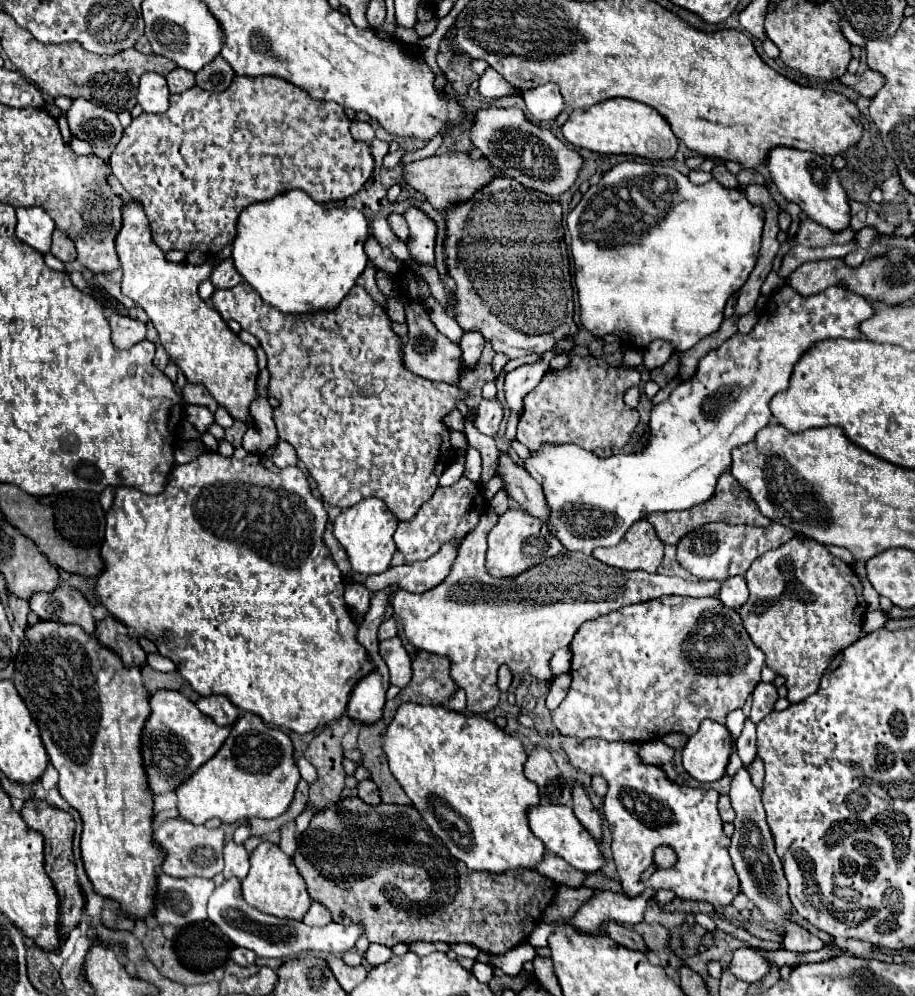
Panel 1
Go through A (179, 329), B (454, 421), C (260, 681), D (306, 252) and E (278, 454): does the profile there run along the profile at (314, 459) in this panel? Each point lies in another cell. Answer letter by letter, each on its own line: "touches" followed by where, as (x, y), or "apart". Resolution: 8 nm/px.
A: touches (252, 335)
B: touches (444, 418)
C: touches (320, 495)
D: touches (295, 313)
E: touches (290, 445)

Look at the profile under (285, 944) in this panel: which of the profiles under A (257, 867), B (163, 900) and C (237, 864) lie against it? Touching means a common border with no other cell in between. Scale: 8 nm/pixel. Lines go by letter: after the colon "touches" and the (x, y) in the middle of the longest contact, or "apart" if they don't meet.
A: touches (263, 911)
B: touches (207, 902)
C: touches (233, 877)

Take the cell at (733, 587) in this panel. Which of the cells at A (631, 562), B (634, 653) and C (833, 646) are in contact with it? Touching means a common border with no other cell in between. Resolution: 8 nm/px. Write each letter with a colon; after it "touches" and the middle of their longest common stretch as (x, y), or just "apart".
A: apart
B: touches (725, 605)
C: touches (748, 591)

